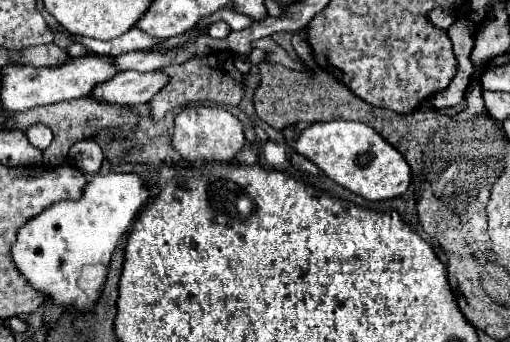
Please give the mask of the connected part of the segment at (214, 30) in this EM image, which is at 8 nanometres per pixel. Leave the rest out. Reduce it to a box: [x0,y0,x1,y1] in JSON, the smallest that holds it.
[209,21,231,39]

